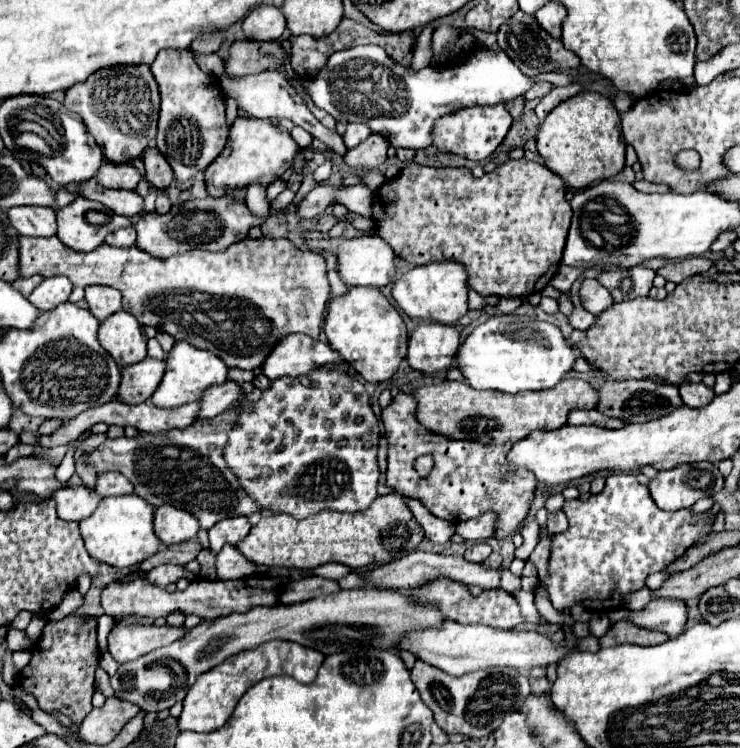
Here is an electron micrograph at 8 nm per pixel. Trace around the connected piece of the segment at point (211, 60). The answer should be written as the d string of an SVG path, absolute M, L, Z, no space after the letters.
M202 54L202 56L196 56L196 62L208 74L222 76L222 72L224 72L222 70L222 58L218 54Z

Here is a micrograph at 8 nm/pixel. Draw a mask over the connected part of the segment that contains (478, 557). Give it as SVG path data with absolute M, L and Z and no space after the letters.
M472 542L472 544L468 544L464 558L470 562L484 562L490 556L490 552L492 552L492 548L486 542Z

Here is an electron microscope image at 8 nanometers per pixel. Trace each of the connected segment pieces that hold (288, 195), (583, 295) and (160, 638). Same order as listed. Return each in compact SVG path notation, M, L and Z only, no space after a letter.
M286 188L282 194L278 194L272 202L270 202L270 212L276 212L276 210L284 210L292 204L294 200L294 192L290 188Z
M584 280L580 286L580 302L590 314L604 312L610 304L614 304L610 292L598 280Z
M116 622L108 634L108 652L116 662L136 660L156 648L168 646L188 630L184 626L156 626L156 624L132 624L132 622Z

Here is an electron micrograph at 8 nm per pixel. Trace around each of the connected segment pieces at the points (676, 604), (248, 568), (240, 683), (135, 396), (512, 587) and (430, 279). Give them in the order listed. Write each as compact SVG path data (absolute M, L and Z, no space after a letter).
M654 598L644 610L630 612L626 620L632 620L632 624L638 628L660 630L670 638L676 638L686 626L686 602L672 598Z
M226 544L222 552L216 556L216 572L218 572L218 580L240 580L256 574L258 566L246 560L236 546Z
M284 640L264 642L260 648L240 652L240 654L232 656L228 662L222 662L220 666L198 676L196 684L188 690L188 694L184 698L184 710L178 718L178 728L180 728L180 732L184 732L184 730L190 730L190 732L218 730L228 722L238 700L252 684L256 684L268 676L278 676L282 672L296 678L298 682L314 682L322 660L324 660L322 652L316 652L316 650L296 644L296 642L284 642Z
M144 358L144 362L126 366L122 370L122 380L116 398L124 404L142 404L158 388L164 376L164 362L154 358Z
M501 569L500 587L507 592L518 592L521 589L521 578L511 573L509 569Z
M456 260L430 262L424 266L416 266L394 282L392 296L410 318L430 318L440 324L452 324L468 312L466 266L458 264Z

